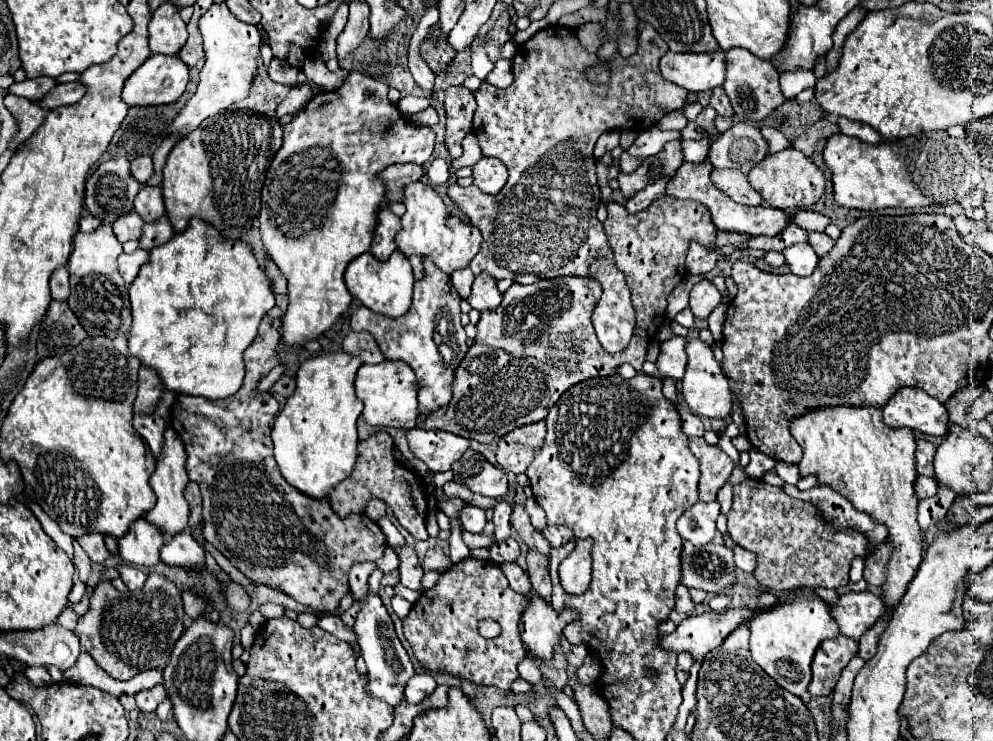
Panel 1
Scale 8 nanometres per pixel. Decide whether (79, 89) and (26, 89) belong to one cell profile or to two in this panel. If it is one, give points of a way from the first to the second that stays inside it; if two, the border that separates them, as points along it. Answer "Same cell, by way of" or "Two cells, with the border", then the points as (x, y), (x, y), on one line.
Two cells, with the border (37, 102), (41, 100), (41, 98), (44, 98), (49, 92), (51, 92), (53, 88), (56, 88), (58, 84)

